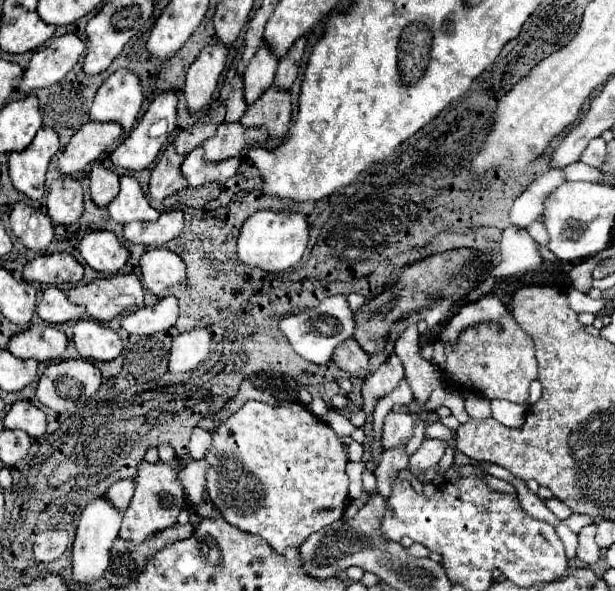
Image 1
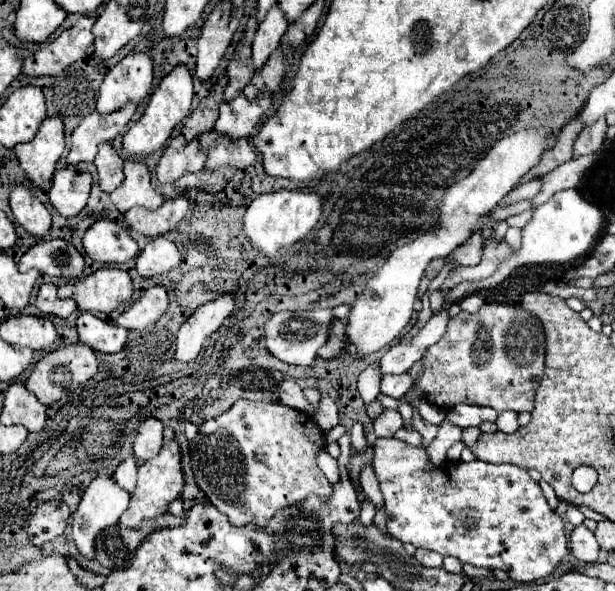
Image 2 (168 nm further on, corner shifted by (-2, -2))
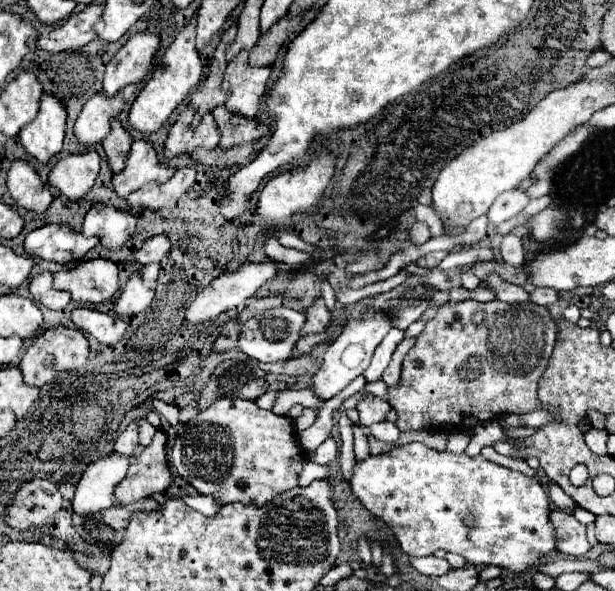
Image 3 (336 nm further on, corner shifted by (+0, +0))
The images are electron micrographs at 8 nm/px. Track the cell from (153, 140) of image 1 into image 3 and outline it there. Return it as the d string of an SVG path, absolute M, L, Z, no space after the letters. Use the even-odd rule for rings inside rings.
M192 18L192 22L182 28L182 32L176 36L176 40L170 44L170 48L164 52L160 64L156 66L152 78L146 82L146 86L142 88L142 92L138 94L138 98L134 100L128 120L130 124L136 128L136 132L150 136L154 132L158 132L166 120L170 118L170 114L196 90L196 86L200 84L202 78L202 56L196 50L196 32L194 32L194 24L196 18Z

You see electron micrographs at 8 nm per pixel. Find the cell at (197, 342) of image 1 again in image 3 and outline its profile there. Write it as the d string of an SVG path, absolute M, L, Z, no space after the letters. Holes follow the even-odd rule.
M264 262L264 264L244 264L240 266L236 272L226 272L218 278L214 278L188 306L186 306L186 326L196 326L202 322L208 322L228 310L238 308L240 304L244 304L250 296L254 296L258 292L258 288L268 282L274 272L276 272L276 264L274 262Z

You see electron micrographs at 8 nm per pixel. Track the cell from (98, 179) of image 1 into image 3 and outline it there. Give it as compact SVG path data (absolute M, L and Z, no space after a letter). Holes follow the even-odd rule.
M114 118L110 136L106 136L102 140L102 148L106 152L106 160L108 160L108 166L110 166L112 174L118 174L118 172L124 170L130 144L132 144L132 136L124 130L122 122L118 118Z

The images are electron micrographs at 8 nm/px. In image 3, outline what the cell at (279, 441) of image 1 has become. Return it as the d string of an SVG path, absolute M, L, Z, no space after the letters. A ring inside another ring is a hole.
M222 398L214 402L210 408L202 410L188 424L180 424L178 438L170 452L170 460L174 464L174 470L188 484L192 484L200 494L214 496L218 506L242 502L242 504L254 504L256 508L268 504L280 492L298 486L298 474L306 464L302 446L298 444L294 420L288 416L278 416L272 410L262 410L258 408L256 402L242 398Z

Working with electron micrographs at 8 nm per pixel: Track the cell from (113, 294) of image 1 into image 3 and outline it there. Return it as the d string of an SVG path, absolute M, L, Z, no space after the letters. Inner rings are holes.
M92 258L74 270L56 272L54 288L72 294L80 304L104 304L110 302L120 290L118 264L106 258Z

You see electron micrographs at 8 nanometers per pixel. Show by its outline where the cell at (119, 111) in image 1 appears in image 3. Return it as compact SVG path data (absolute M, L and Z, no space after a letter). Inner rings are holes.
M140 32L132 36L108 62L102 92L106 96L114 96L128 84L140 84L154 68L154 56L158 52L158 46L160 40L154 34Z

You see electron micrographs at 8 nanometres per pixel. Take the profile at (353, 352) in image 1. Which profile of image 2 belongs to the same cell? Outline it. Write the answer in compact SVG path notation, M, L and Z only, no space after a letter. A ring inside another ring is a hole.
M342 320L332 322L332 330L328 332L328 342L318 350L318 356L328 360L328 358L334 358L340 352L344 352L344 346L346 346L344 328L346 328L346 322L342 322Z

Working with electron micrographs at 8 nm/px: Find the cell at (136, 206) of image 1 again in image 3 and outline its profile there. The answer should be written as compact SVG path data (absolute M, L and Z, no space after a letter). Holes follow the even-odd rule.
M134 140L126 160L126 168L124 172L112 178L112 184L114 184L114 192L120 198L128 198L128 194L142 188L144 184L168 182L172 174L174 168L158 162L150 140Z

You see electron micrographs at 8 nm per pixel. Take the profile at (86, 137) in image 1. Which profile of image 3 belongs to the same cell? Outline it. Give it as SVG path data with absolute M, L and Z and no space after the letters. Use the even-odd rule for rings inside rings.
M118 92L116 96L108 98L104 94L94 94L82 108L76 124L74 136L80 146L92 148L94 144L102 142L102 138L110 132L110 120L116 118L126 106L126 96Z

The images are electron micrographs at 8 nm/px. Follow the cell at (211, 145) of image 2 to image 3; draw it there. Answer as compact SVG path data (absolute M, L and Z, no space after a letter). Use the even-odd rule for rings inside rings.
M224 106L212 110L212 116L222 132L220 148L234 148L242 144L256 144L268 132L268 124L260 124L256 120L242 120L242 116L230 116Z

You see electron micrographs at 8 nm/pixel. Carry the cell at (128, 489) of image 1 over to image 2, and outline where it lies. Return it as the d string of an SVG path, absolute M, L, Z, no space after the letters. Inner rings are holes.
M130 454L120 462L120 466L114 472L114 478L122 488L130 492L136 486L136 470L138 470L138 460L134 454Z

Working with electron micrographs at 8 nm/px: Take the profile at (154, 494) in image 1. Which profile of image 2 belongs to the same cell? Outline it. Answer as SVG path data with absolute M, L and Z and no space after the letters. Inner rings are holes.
M164 440L162 448L160 448L160 454L156 458L152 458L152 460L146 460L138 468L138 482L136 482L136 488L130 492L130 506L122 514L120 524L124 524L126 528L134 528L142 520L154 518L154 516L168 510L168 504L180 496L182 486L184 486L180 460L182 460L182 456L180 456L178 442L176 440Z

